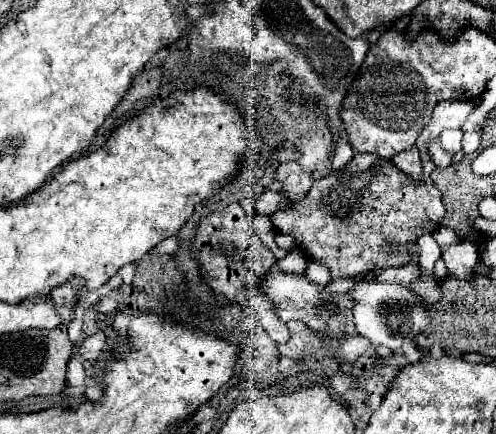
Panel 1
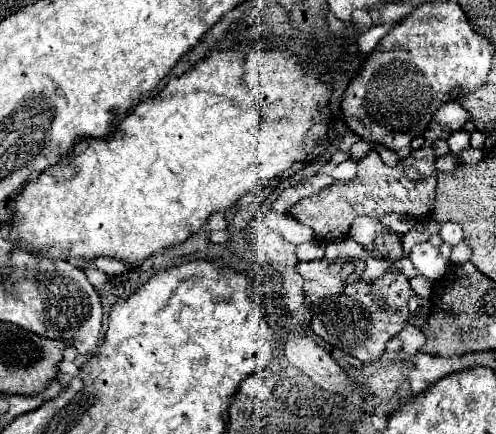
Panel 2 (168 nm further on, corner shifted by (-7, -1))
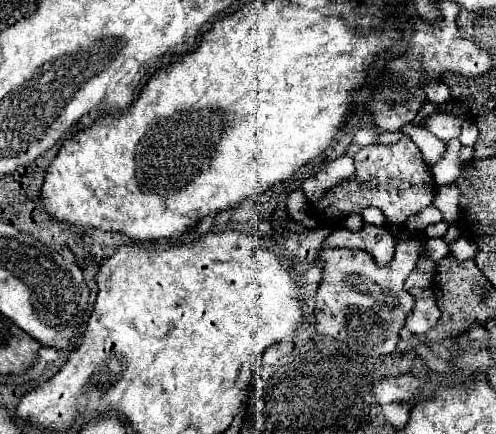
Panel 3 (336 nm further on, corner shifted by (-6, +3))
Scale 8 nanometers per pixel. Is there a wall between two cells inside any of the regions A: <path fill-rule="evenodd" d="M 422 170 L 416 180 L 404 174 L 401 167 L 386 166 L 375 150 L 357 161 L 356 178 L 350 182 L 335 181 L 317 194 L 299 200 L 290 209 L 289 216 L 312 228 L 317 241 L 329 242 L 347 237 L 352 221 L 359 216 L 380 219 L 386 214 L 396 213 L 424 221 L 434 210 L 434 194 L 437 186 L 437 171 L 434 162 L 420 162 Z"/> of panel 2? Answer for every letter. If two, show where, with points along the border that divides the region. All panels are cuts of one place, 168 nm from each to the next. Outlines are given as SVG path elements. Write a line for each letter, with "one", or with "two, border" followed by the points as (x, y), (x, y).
A: one

